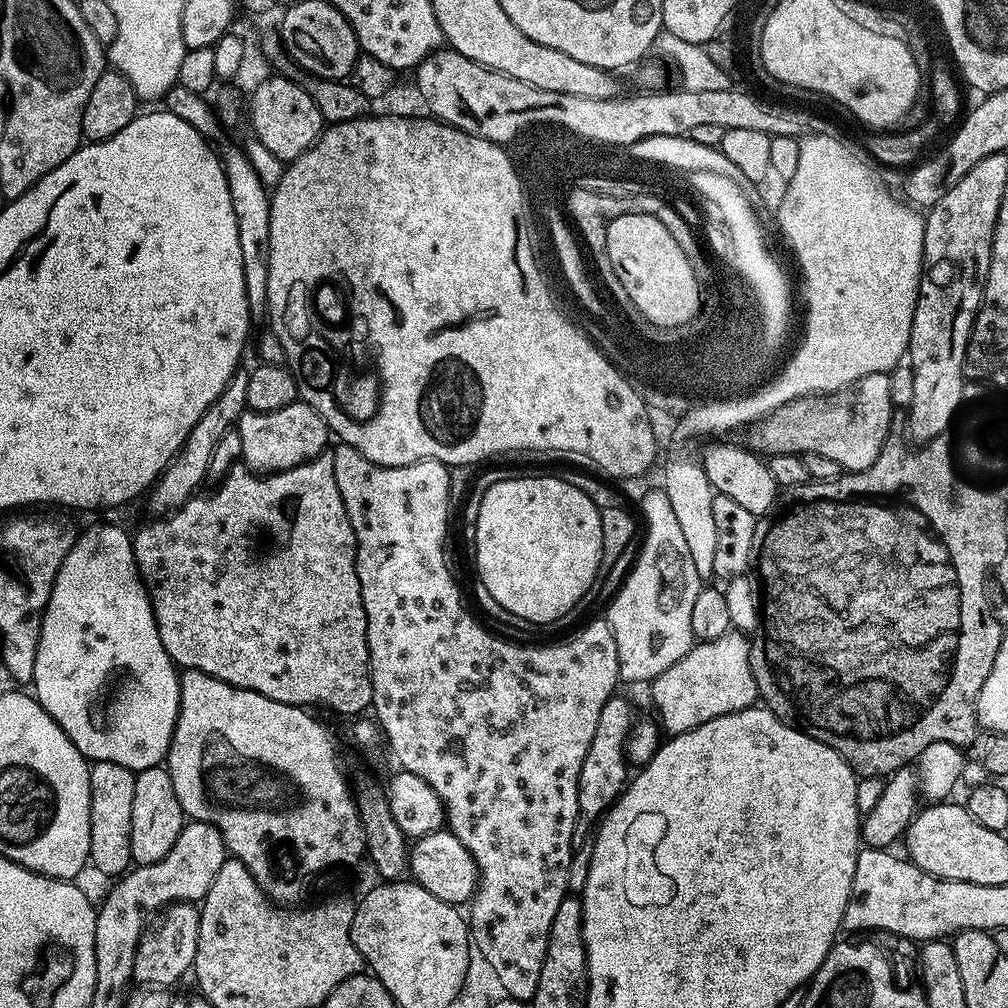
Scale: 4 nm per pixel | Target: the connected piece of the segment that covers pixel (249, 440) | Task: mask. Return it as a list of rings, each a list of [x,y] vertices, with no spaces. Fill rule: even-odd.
[[[303,402],[287,404],[269,412],[245,410],[236,421],[235,429],[242,438],[243,463],[257,474],[285,472],[305,464],[321,455],[329,447],[330,441],[327,422],[309,404]]]

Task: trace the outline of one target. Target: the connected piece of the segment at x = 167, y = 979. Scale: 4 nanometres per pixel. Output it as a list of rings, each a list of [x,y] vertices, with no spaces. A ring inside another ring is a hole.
[[[179,902],[169,904],[167,908],[155,913],[149,919],[148,923],[144,925],[144,933],[142,934],[142,938],[138,942],[138,950],[136,951],[136,957],[134,958],[134,970],[132,971],[132,975],[134,977],[135,983],[140,986],[155,986],[161,990],[171,989],[171,984],[176,984],[180,979],[183,978],[184,975],[189,975],[190,969],[196,963],[196,951],[198,950],[198,926],[200,925],[200,910],[199,907],[195,903],[192,902]]]

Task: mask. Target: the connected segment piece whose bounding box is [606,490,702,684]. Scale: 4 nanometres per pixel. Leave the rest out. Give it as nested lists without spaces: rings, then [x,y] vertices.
[[[663,490],[646,493],[640,500],[640,512],[643,527],[644,524],[648,527],[640,557],[632,573],[625,578],[624,589],[613,598],[606,613],[618,646],[620,680],[629,680],[632,684],[643,680],[653,682],[691,651],[694,637],[690,630],[690,613],[702,587],[702,579],[690,558],[685,535],[667,494]]]

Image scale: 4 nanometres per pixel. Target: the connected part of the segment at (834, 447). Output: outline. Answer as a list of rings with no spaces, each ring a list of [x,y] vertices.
[[[875,372],[857,380],[847,391],[835,394],[813,394],[791,400],[763,420],[751,425],[751,447],[760,454],[794,454],[813,452],[822,458],[834,458],[841,469],[861,472],[882,454],[882,446],[892,428],[894,405],[890,394],[891,375]]]

